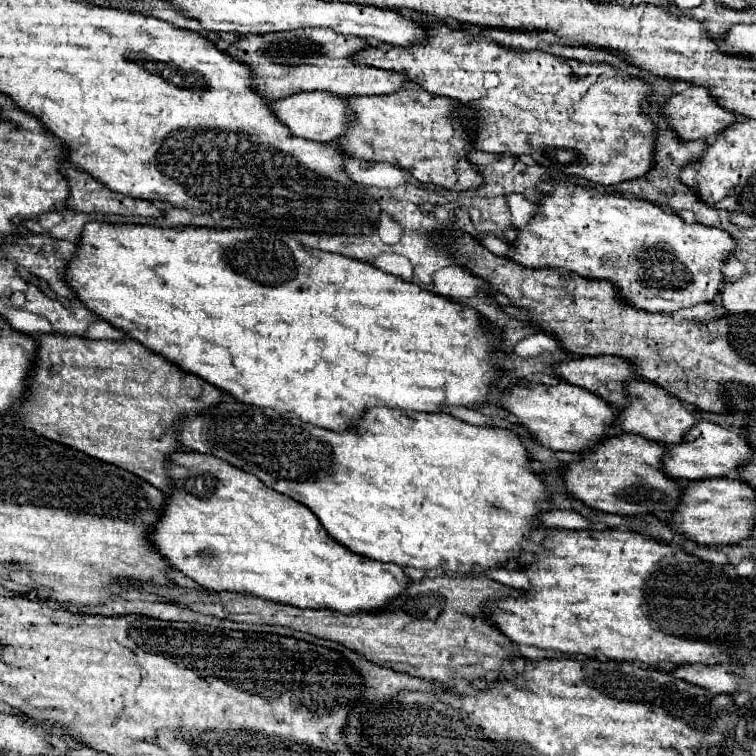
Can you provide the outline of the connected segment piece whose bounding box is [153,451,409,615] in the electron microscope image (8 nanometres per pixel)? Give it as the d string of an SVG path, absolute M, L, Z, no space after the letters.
M193 451L173 455L171 463L175 493L169 495L169 505L163 511L161 523L157 523L157 531L153 531L153 543L173 567L195 579L199 585L211 591L245 593L302 609L333 609L349 615L377 611L377 607L385 607L389 599L397 599L397 595L405 591L409 577L403 567L353 555L353 551L341 547L335 539L329 539L329 533L305 505L265 487L255 475L231 467L231 463L225 463L215 455Z

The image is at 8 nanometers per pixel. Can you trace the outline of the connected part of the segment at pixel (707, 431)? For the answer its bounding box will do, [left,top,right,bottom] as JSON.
[663,421,753,481]

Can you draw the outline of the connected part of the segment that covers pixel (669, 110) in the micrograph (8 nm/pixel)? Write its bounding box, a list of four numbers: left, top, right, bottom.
[663,87,737,139]

